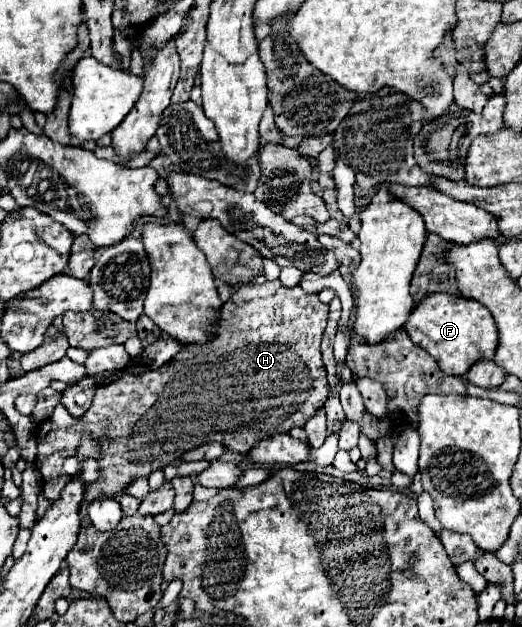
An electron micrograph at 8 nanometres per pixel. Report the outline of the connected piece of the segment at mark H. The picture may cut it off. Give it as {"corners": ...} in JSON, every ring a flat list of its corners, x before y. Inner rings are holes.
{"corners":[[269,281,269,283,263,283,263,285,257,285,257,283,249,283,249,285,243,285,243,287,237,287,235,293,231,295,231,299,223,305,221,309,221,319,219,319,219,335,205,343,205,345,183,345,181,351,175,355,173,361,169,361,167,365,163,365,161,369,157,371,147,371,143,369,141,375,131,375,129,369,123,371,121,379,109,383,109,385,101,385,97,387,97,393,95,393,95,399,93,399,93,405,89,407,89,411,81,417,81,419,75,419,69,415,69,411,59,405,55,409,55,413,37,425,37,447,39,447,39,453,37,453,37,459,35,459,35,465,39,469,43,477,43,493,49,501,55,501,59,499,59,493,63,491,63,487,71,481,71,477,67,473,63,473,63,461,67,457,73,457,77,453,77,445,81,441,81,437,85,433,93,433,101,439,101,451,103,451,103,459,99,459,99,465,101,465,101,479,93,485,87,485,87,491,85,491,85,501,89,503,89,499,95,499,99,495,117,495,121,491,125,491,125,487,137,479,137,477,147,477,151,471,155,469,163,469,165,465,169,465,171,461,175,459,181,459,183,453,203,445,203,443,209,443,209,441,219,441,223,443,227,449,235,451,235,453,241,453,245,455,257,441,261,439,267,439,271,435,277,435,277,433,289,433,293,427,305,427,305,423,319,411,323,409,325,401,327,401,327,395,329,395,329,381,327,381,327,371,323,367,323,361,321,361,321,351,319,351,319,345,321,345,321,335,323,335,323,329,327,325,327,315,329,315,329,305,327,303,321,303,317,295,309,295,305,293,301,287,293,287,293,289,287,289,283,287,279,281],[105,431,111,431,111,439,105,439]]}

